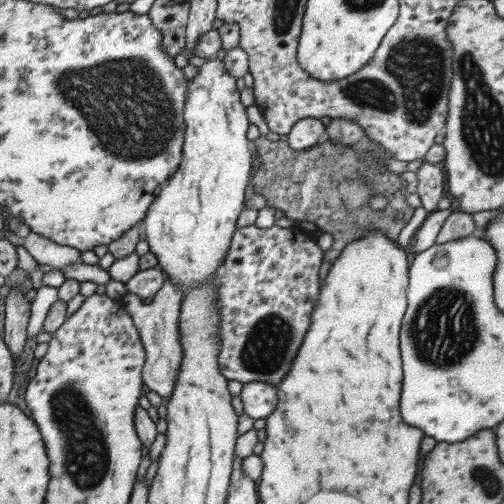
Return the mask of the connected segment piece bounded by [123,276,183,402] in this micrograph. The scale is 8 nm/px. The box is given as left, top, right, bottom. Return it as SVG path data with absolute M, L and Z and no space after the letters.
M165 276L164 286L160 288L160 292L154 298L144 302L139 297L128 295L123 299L123 303L126 312L132 317L134 326L138 329L143 348L146 351L146 360L141 374L143 384L147 390L156 392L164 402L168 402L183 359L182 346L178 336L182 292L172 282L172 279Z

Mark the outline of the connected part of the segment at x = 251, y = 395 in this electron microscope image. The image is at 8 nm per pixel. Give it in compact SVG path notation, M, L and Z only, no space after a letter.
M248 382L241 391L241 401L244 413L253 421L266 419L274 410L277 403L277 384L269 382Z

